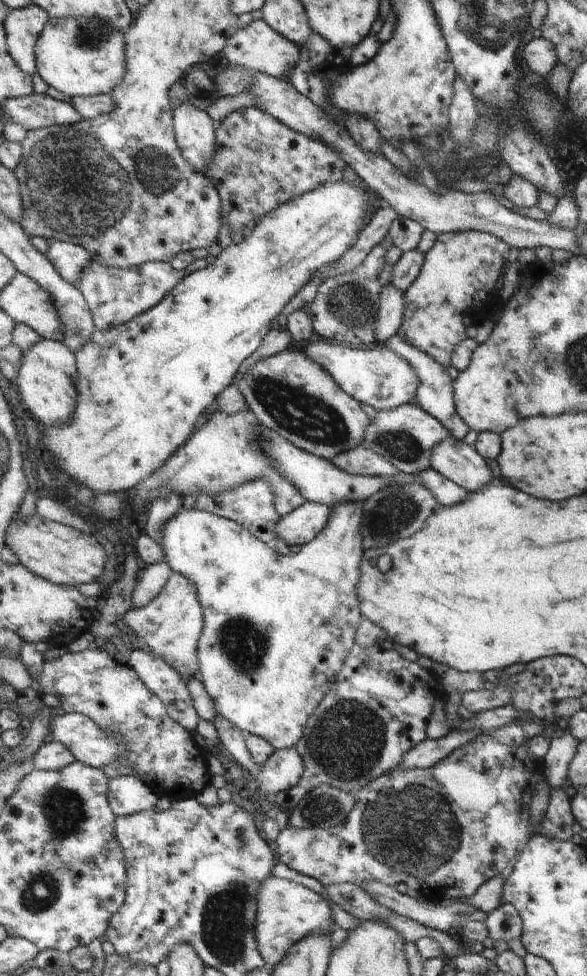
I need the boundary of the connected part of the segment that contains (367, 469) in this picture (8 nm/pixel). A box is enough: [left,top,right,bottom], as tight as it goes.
[333,446,401,478]

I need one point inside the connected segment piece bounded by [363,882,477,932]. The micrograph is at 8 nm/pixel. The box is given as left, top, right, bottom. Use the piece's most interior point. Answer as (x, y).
(441, 918)

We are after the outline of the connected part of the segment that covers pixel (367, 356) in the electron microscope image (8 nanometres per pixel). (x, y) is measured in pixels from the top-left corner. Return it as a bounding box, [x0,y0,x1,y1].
[303,340,421,412]

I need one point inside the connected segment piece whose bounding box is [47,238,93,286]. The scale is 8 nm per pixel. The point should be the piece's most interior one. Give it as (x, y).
(71, 260)

